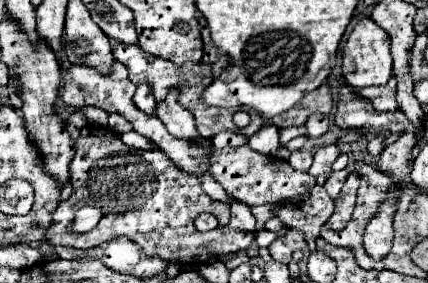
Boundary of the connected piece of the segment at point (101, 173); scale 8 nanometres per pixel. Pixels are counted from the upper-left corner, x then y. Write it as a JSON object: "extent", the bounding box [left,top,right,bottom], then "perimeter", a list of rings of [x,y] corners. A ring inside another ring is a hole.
{"extent":[44,126,254,266],"perimeter":[[[88,126],[82,130],[82,136],[76,140],[76,156],[70,164],[70,182],[74,186],[68,206],[80,210],[82,206],[96,206],[104,212],[102,220],[88,234],[72,232],[70,224],[58,222],[58,212],[44,240],[52,246],[70,246],[70,248],[94,248],[116,236],[128,236],[144,248],[150,256],[160,256],[162,260],[174,264],[200,266],[210,258],[220,258],[230,252],[246,250],[254,234],[240,230],[226,230],[230,222],[230,204],[212,200],[200,186],[196,176],[182,172],[166,154],[160,150],[134,150],[126,146],[114,132],[104,128]],[[200,212],[210,212],[218,218],[220,226],[210,232],[198,232],[194,220]]]}

